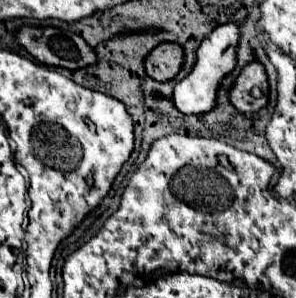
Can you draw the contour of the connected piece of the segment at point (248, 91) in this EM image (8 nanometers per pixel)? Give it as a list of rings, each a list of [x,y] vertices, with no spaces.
[[[254,61],[248,63],[238,75],[230,91],[230,101],[240,113],[256,113],[268,105],[268,93],[270,93],[270,85],[268,85],[266,69],[262,63]]]

